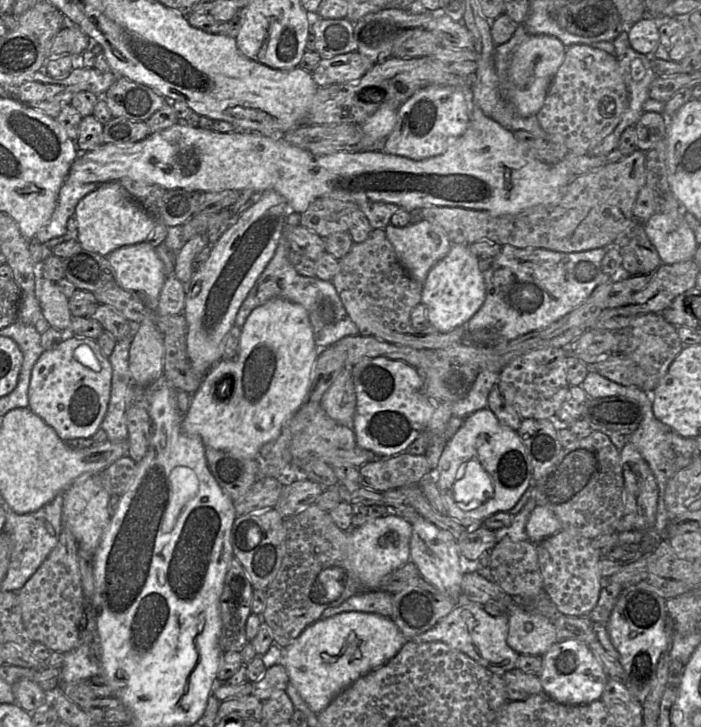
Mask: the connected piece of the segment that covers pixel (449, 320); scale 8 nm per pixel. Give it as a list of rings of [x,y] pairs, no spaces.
[[[452,244],[448,254],[431,268],[423,284],[422,303],[426,306],[431,326],[441,333],[465,326],[485,299],[486,286],[479,258],[470,251],[469,245]]]

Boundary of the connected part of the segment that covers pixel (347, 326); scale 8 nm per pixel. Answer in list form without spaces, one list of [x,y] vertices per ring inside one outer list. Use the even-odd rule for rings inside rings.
[[[282,234],[274,256],[240,306],[235,325],[242,329],[248,316],[255,308],[271,299],[282,298],[299,304],[306,309],[313,328],[315,343],[320,350],[336,343],[343,337],[358,335],[358,327],[348,315],[333,283],[320,280],[317,277],[300,275],[289,260],[290,251],[289,241]]]

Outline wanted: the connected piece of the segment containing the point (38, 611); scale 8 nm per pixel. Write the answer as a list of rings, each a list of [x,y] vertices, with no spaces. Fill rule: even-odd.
[[[62,526],[58,542],[35,573],[18,591],[25,629],[33,642],[45,645],[51,652],[68,653],[79,643],[80,623],[84,615],[84,595],[77,560],[77,541],[67,526]]]

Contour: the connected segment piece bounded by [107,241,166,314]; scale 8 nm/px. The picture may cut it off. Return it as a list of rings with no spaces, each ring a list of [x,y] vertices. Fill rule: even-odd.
[[[147,241],[122,246],[112,251],[107,259],[114,279],[122,288],[134,292],[144,292],[151,298],[149,309],[157,312],[160,292],[166,275],[156,249]]]

